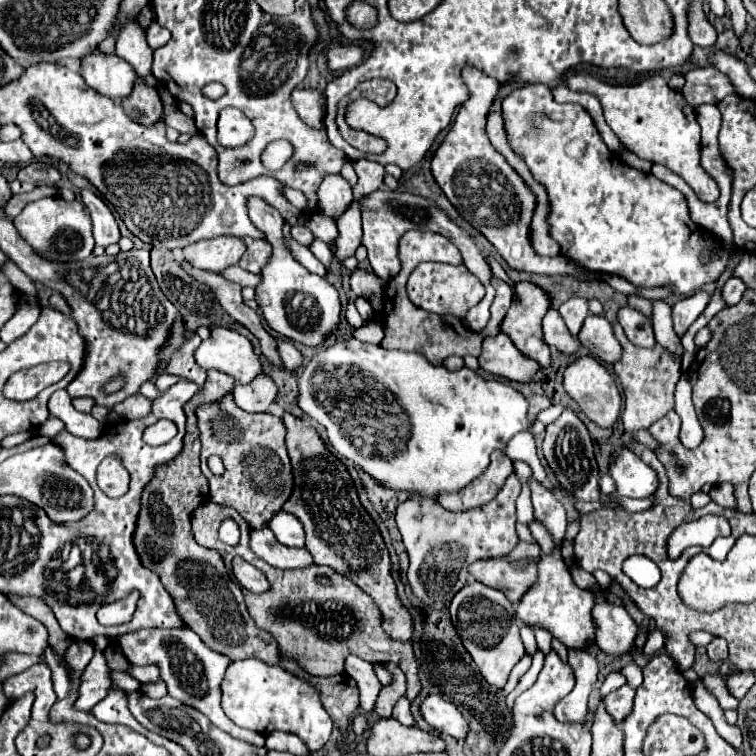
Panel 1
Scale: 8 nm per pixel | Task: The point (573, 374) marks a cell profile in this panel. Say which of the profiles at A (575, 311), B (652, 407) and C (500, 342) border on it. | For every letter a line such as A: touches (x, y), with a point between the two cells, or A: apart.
A: apart
B: touches (621, 393)
C: apart

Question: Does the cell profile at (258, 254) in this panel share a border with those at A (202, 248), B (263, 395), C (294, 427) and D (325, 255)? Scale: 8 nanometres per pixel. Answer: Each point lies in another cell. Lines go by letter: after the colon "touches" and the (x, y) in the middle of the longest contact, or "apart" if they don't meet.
A: touches (245, 249)
B: apart
C: apart
D: apart

